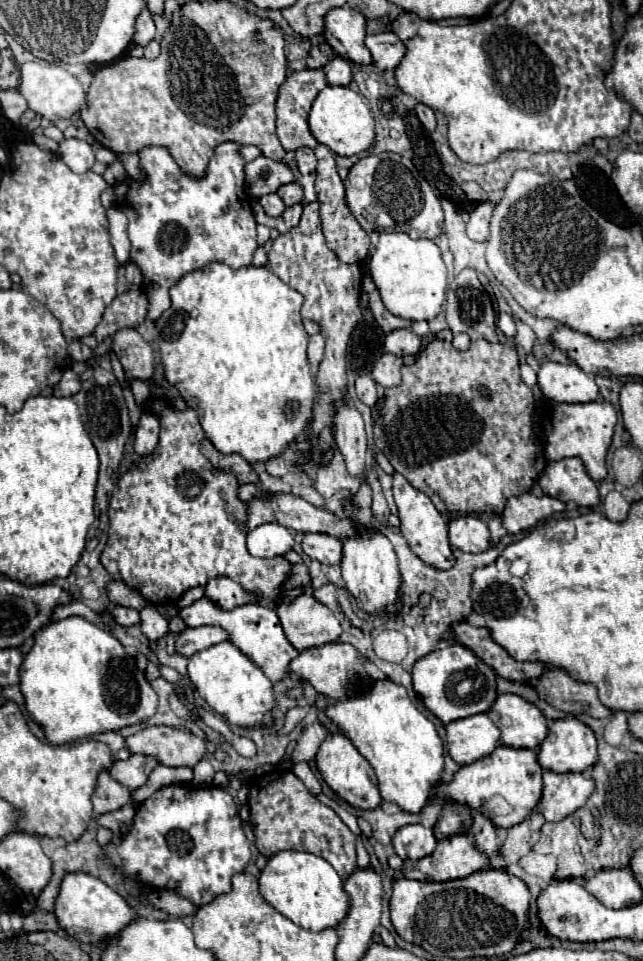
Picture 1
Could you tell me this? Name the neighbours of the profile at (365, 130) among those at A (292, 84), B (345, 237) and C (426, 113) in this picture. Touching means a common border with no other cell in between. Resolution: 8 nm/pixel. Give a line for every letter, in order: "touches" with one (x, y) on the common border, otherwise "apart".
A: touches (308, 115)
B: touches (327, 147)
C: apart

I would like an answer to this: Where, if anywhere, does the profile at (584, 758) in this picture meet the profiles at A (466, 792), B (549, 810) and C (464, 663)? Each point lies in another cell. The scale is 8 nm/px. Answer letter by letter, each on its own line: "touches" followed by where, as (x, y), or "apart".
A: touches (537, 761)
B: touches (564, 773)
C: apart

